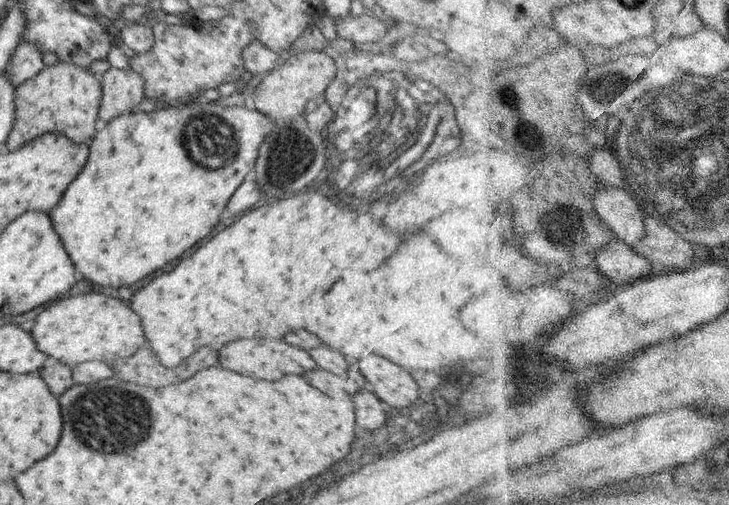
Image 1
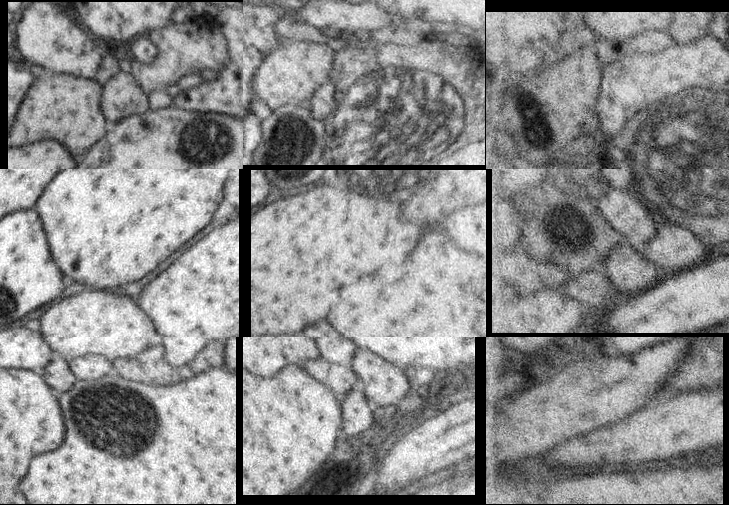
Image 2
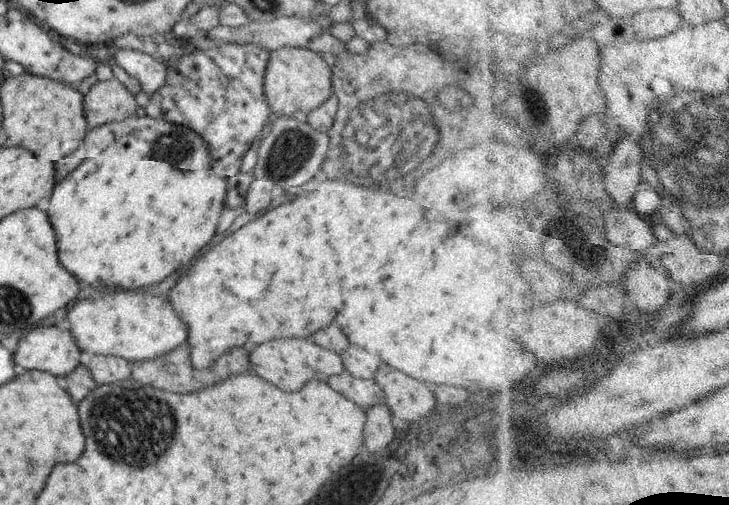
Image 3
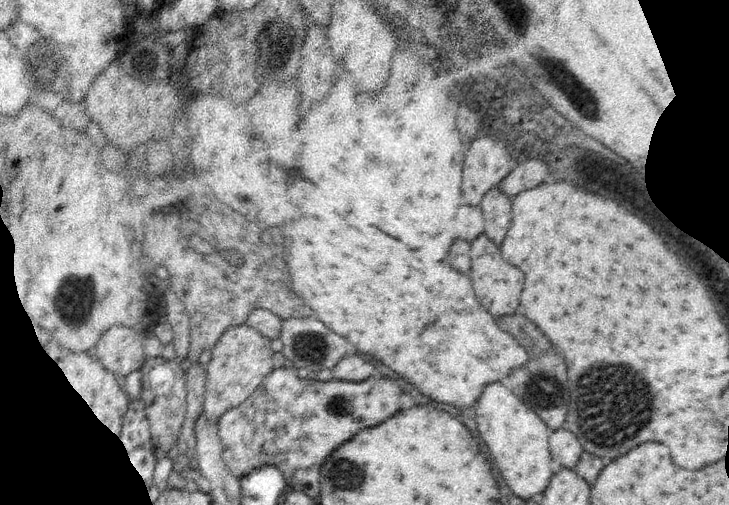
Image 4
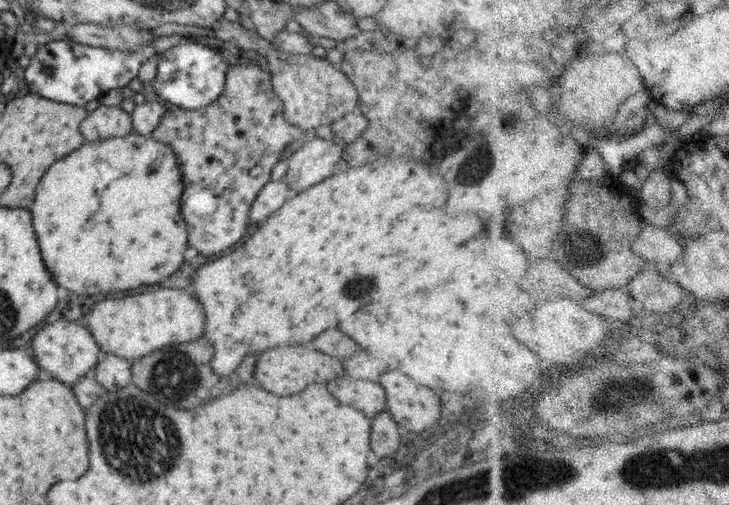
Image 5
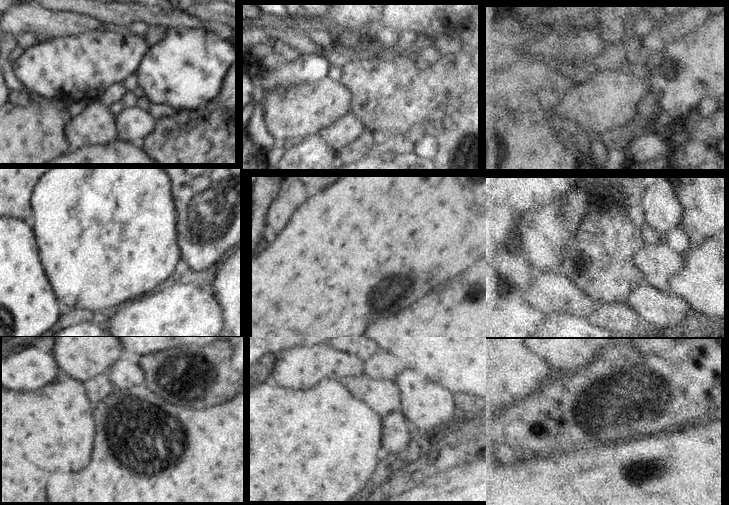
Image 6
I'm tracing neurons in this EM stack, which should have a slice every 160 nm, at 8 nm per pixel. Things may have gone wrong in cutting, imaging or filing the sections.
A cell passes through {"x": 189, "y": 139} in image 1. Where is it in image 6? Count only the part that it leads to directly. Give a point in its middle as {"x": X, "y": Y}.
{"x": 105, "y": 223}

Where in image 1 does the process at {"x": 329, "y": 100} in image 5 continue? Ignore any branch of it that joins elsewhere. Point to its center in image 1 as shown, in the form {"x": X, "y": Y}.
{"x": 282, "y": 96}

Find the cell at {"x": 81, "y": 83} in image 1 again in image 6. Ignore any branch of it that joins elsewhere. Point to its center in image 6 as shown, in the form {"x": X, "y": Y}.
{"x": 11, "y": 144}

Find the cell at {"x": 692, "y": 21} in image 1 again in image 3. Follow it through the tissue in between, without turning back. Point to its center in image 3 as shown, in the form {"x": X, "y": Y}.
{"x": 701, "y": 4}

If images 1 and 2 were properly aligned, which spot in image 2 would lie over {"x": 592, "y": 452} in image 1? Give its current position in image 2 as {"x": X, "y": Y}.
{"x": 574, "y": 450}

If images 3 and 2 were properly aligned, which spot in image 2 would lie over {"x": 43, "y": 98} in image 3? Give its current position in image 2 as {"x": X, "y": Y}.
{"x": 59, "y": 100}

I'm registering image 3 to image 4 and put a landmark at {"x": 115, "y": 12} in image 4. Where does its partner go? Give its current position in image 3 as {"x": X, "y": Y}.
{"x": 667, "y": 109}

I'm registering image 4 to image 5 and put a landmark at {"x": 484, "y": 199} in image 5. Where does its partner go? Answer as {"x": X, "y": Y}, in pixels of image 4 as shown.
{"x": 260, "y": 170}

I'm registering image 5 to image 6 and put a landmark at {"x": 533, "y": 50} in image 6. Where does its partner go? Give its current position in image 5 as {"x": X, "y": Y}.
{"x": 536, "y": 44}

